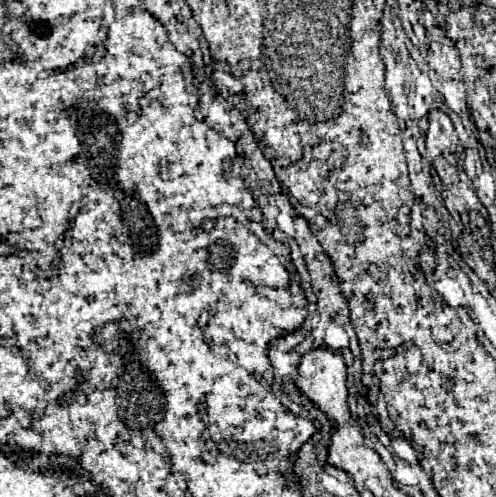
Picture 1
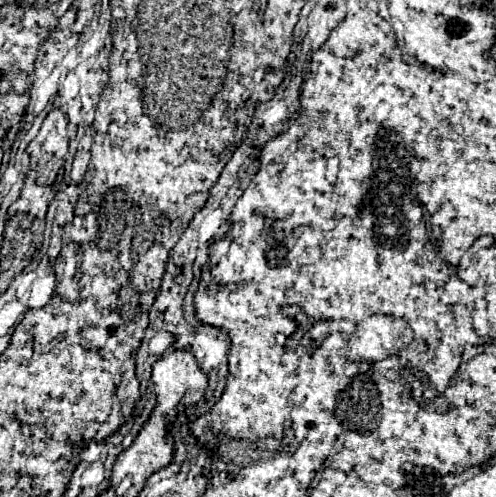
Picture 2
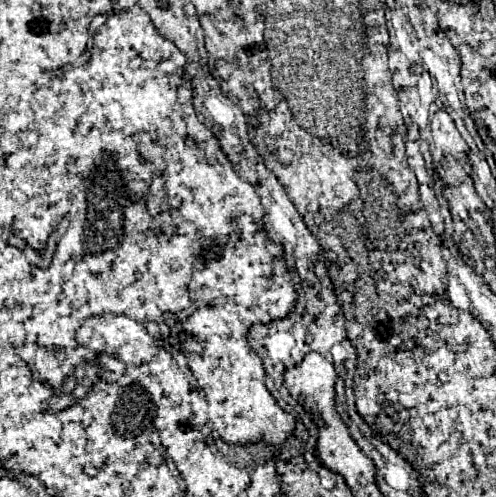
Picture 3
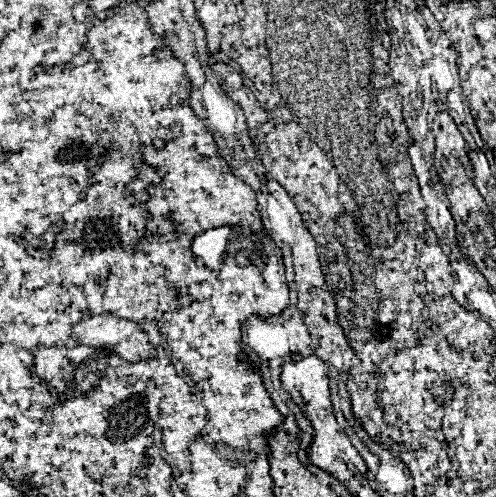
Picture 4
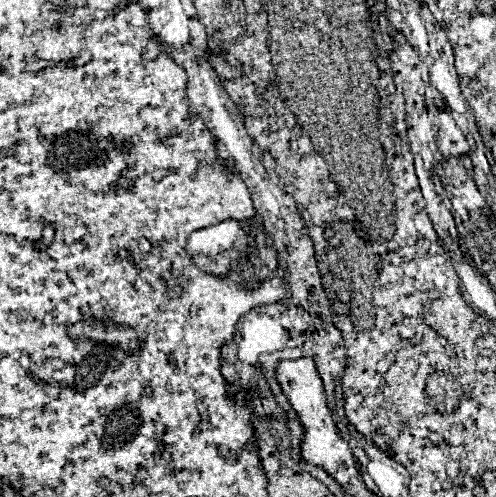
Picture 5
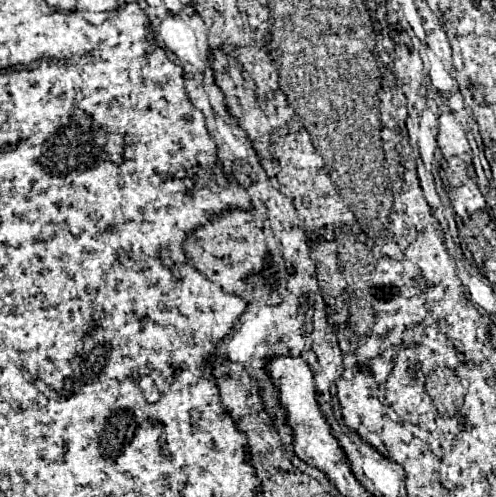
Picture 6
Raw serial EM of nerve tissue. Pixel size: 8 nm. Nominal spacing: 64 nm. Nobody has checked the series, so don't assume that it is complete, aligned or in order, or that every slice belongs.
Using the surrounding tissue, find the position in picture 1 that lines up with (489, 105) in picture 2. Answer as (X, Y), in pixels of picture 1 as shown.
(6, 105)

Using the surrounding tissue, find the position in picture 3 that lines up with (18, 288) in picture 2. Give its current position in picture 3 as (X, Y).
(477, 288)

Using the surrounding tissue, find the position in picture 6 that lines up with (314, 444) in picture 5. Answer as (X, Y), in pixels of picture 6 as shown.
(314, 444)

